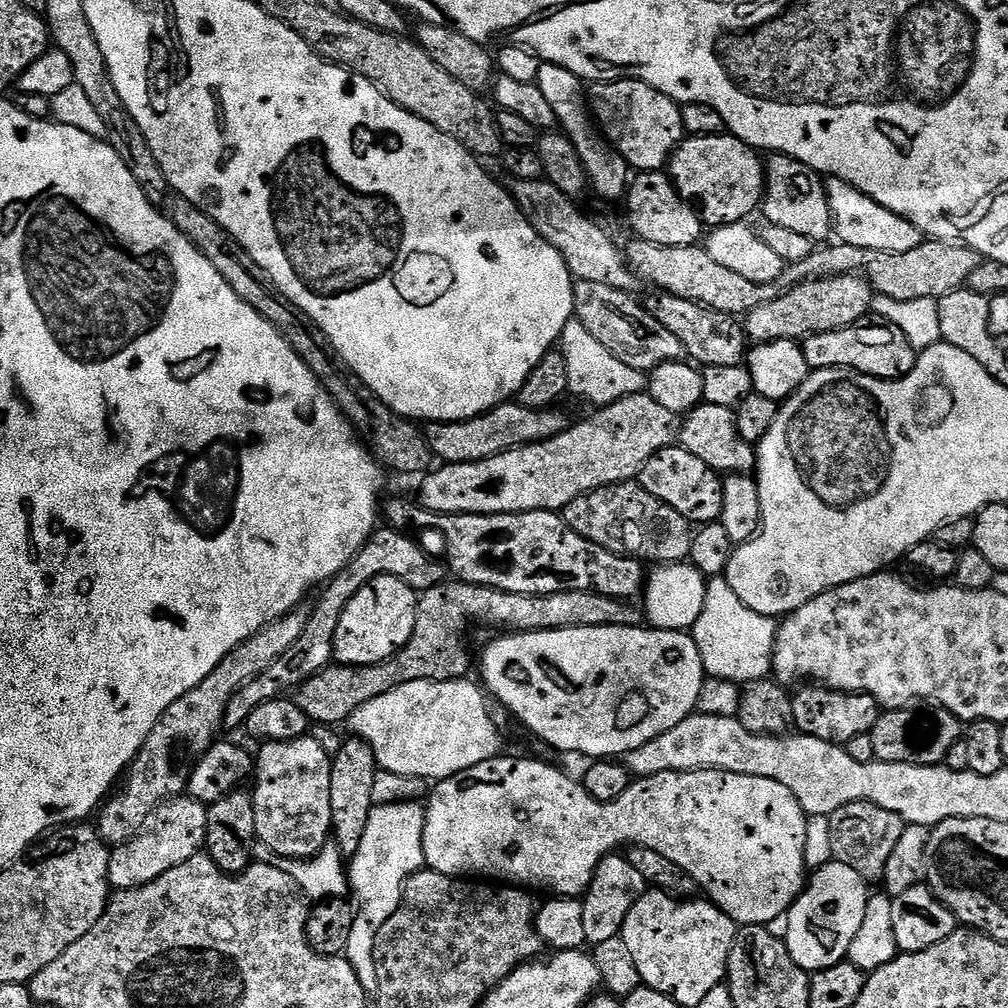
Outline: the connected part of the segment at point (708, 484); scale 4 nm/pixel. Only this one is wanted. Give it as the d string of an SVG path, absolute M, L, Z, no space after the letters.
M671 446L655 453L642 466L638 482L650 494L654 494L654 498L666 502L666 506L674 506L674 510L691 520L693 525L710 524L720 519L724 485L721 473L706 466L702 458L694 458L694 454L684 448Z

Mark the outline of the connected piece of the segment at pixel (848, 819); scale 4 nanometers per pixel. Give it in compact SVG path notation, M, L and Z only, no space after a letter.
M859 800L842 806L828 820L835 859L850 866L850 870L858 870L866 882L883 881L886 862L890 862L890 854L906 826L903 818L890 810L882 810L882 806Z

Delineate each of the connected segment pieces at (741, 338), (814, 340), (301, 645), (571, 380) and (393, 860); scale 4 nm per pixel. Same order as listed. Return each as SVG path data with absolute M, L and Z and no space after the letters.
M668 292L654 295L656 296L646 300L649 314L658 318L658 322L662 322L662 326L666 326L670 334L678 337L678 342L682 342L685 353L697 365L709 368L710 366L738 366L745 363L750 344L746 339L745 325L737 317L708 308L704 304L696 304L686 298L672 296Z
M876 318L873 324L861 322L842 330L805 336L802 341L804 357L809 369L849 368L879 380L900 380L914 370L918 349L908 341L906 334L889 320Z
M388 526L381 527L372 533L370 540L364 544L355 558L323 587L324 592L316 608L311 609L307 626L298 642L286 650L286 653L280 655L273 666L268 667L261 675L256 676L255 680L240 688L227 704L224 716L224 728L227 731L238 727L241 729L247 723L250 711L256 706L281 697L285 693L283 691L292 686L298 688L310 677L316 676L322 669L331 665L335 657L334 634L337 633L342 610L345 609L346 602L358 594L362 586L376 577L394 576L406 582L417 593L421 593L445 581L445 565L432 560L410 538L409 535L392 530Z
M573 318L565 326L558 344L566 358L568 392L571 395L589 400L594 404L592 406L603 406L633 395L635 392L645 391L645 373L634 370L626 366L626 362L614 358L614 354L610 354L610 350L606 350L606 346L602 346L602 342L598 342L598 338L594 338L594 334L590 334L590 330L586 330L586 326L582 326L580 320Z
M377 771L373 794L375 805L367 819L362 842L350 863L350 900L355 914L350 930L345 959L354 966L358 980L370 994L377 988L377 964L374 962L374 942L379 930L397 912L404 894L404 884L414 873L425 867L423 832L425 807L407 800L416 800L423 794L426 784L416 776L403 776L393 772Z

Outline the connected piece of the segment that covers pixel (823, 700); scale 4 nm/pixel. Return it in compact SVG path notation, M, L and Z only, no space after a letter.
M815 682L797 687L792 696L792 705L797 733L841 746L846 746L850 738L858 738L858 734L871 733L882 711L880 703L873 696L866 696L863 692L837 692L834 688L826 688Z

